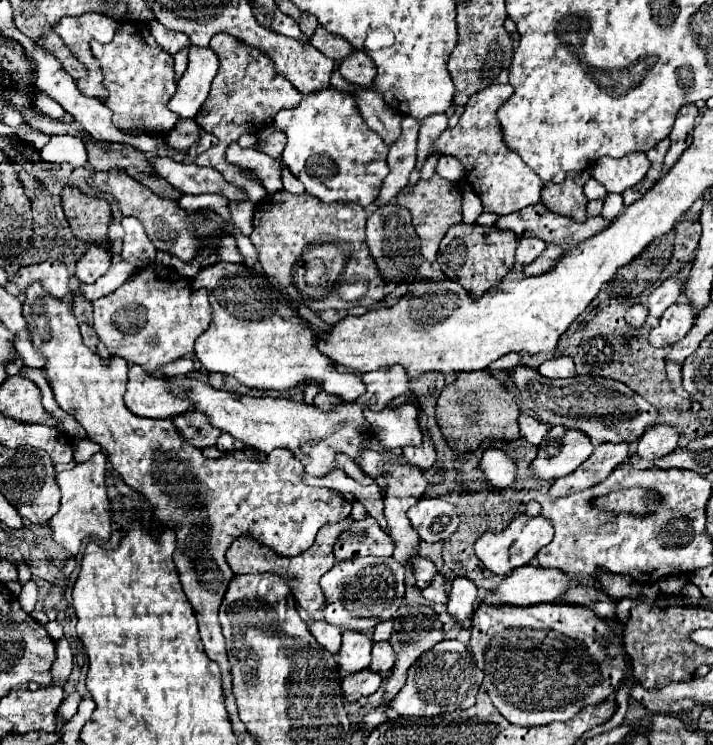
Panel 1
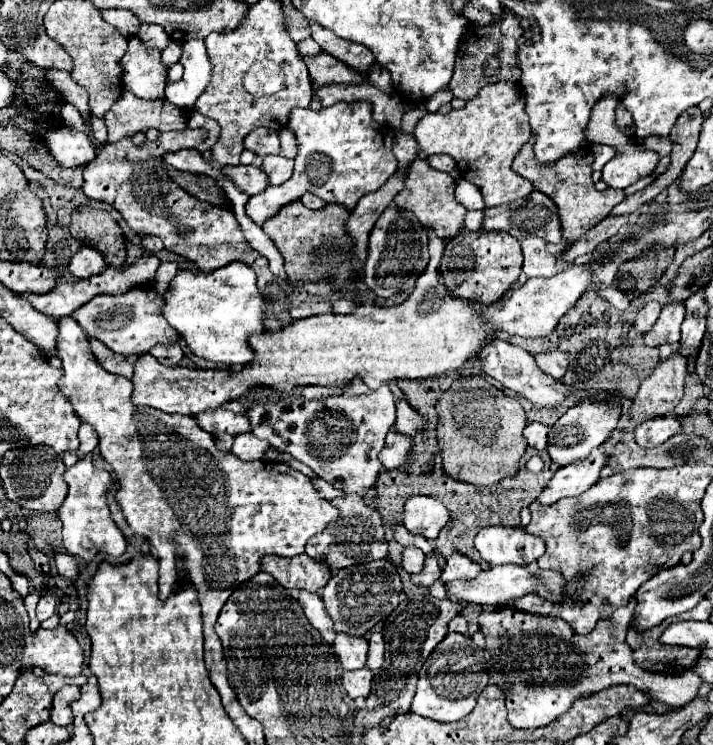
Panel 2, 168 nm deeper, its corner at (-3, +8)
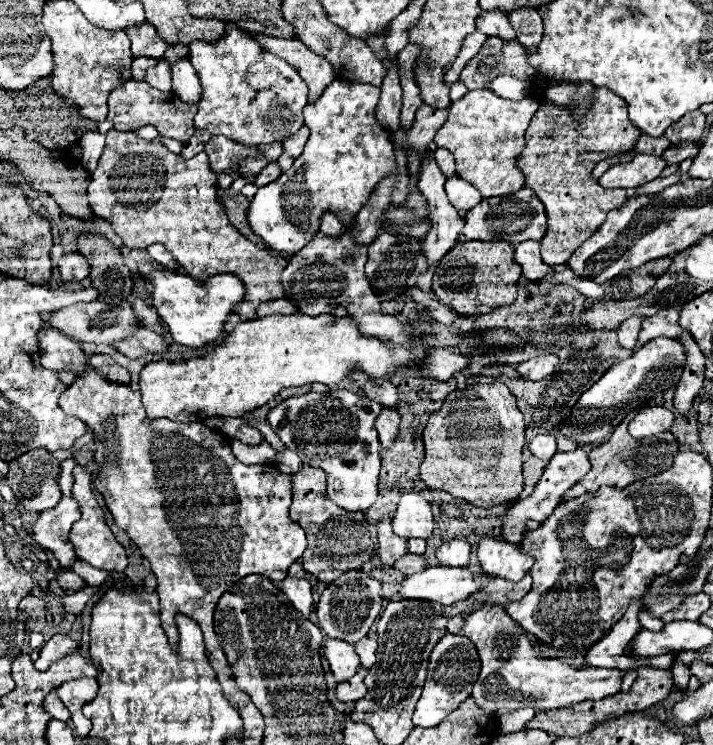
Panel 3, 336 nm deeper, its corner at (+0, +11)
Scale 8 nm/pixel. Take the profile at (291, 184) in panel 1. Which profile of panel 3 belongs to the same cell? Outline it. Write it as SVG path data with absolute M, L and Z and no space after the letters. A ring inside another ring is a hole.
M327 214L323 220L321 220L321 232L325 232L325 236L339 236L341 232L343 232L345 228L343 228L343 224L335 218L335 216L331 216L331 214Z

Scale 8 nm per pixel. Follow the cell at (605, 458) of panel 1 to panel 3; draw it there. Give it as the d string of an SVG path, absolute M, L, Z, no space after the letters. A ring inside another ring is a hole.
M581 446L575 448L575 450L571 450L571 452L557 452L557 454L551 458L549 466L545 468L541 480L537 482L535 492L533 492L531 496L527 496L527 498L523 498L523 500L519 500L519 502L515 502L513 506L507 508L507 512L505 512L503 520L501 520L501 536L503 536L503 540L509 542L509 544L521 544L521 540L523 540L521 536L523 536L523 532L525 532L527 520L545 522L547 516L551 516L551 512L553 512L555 506L559 504L561 494L563 494L565 490L569 490L571 486L575 486L575 484L589 472L589 468L591 468L589 456L587 456L587 452L585 452Z

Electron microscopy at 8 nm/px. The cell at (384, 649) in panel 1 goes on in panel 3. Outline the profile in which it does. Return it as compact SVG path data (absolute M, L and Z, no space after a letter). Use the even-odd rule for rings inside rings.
M363 638L359 644L355 644L355 652L361 660L361 666L363 668L371 668L375 664L375 652L377 652L377 642L373 638Z

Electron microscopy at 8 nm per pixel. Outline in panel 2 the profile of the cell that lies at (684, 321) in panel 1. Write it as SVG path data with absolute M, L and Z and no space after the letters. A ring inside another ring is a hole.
M668 303L662 309L654 327L644 335L644 343L648 347L660 347L664 343L678 343L684 315L686 315L684 303Z

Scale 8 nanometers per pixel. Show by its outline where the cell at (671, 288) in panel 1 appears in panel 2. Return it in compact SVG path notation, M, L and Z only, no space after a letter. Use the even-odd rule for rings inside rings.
M648 301L648 303L640 309L640 313L638 313L638 317L636 317L636 327L638 327L638 331L640 331L640 333L650 331L650 327L656 323L660 311L662 311L660 303Z

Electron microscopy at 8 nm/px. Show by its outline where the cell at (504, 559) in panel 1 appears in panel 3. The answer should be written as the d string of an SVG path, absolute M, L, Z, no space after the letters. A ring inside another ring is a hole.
M487 536L479 542L477 558L485 576L505 578L509 582L519 582L533 566L531 556L521 554L519 546Z

